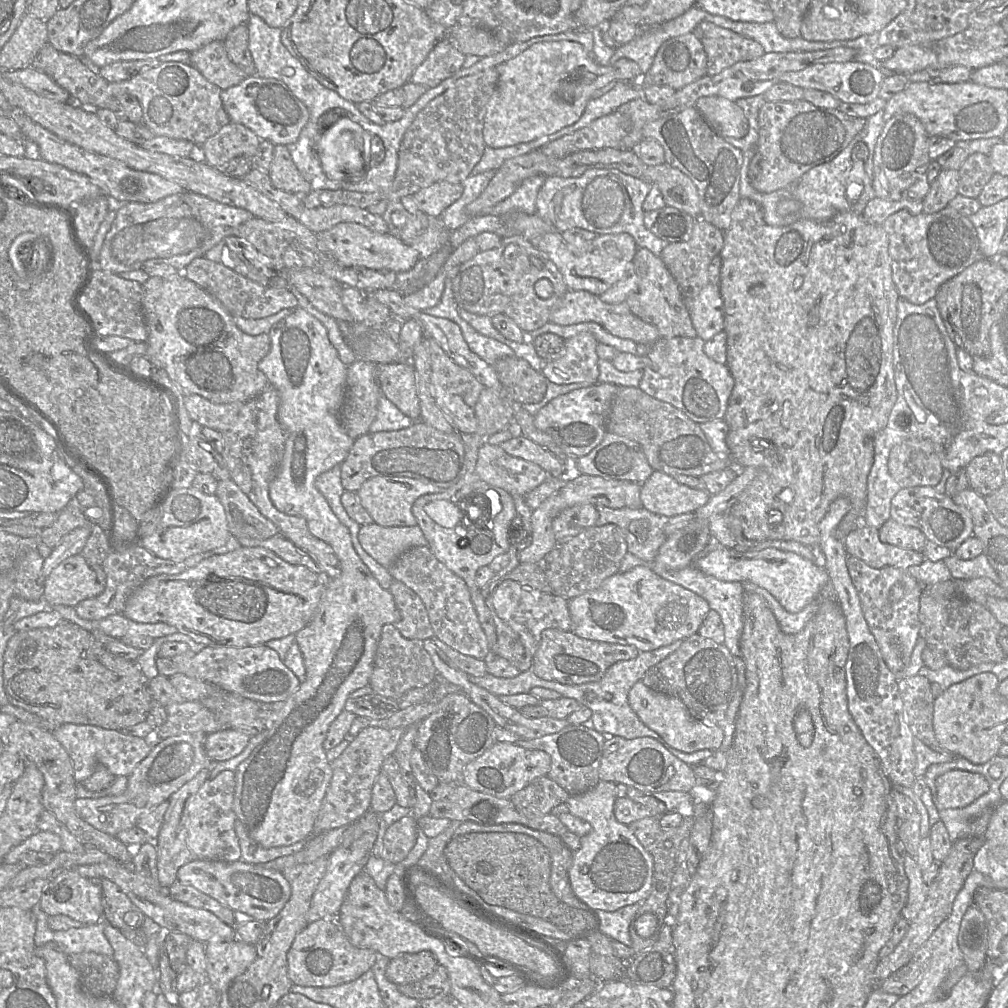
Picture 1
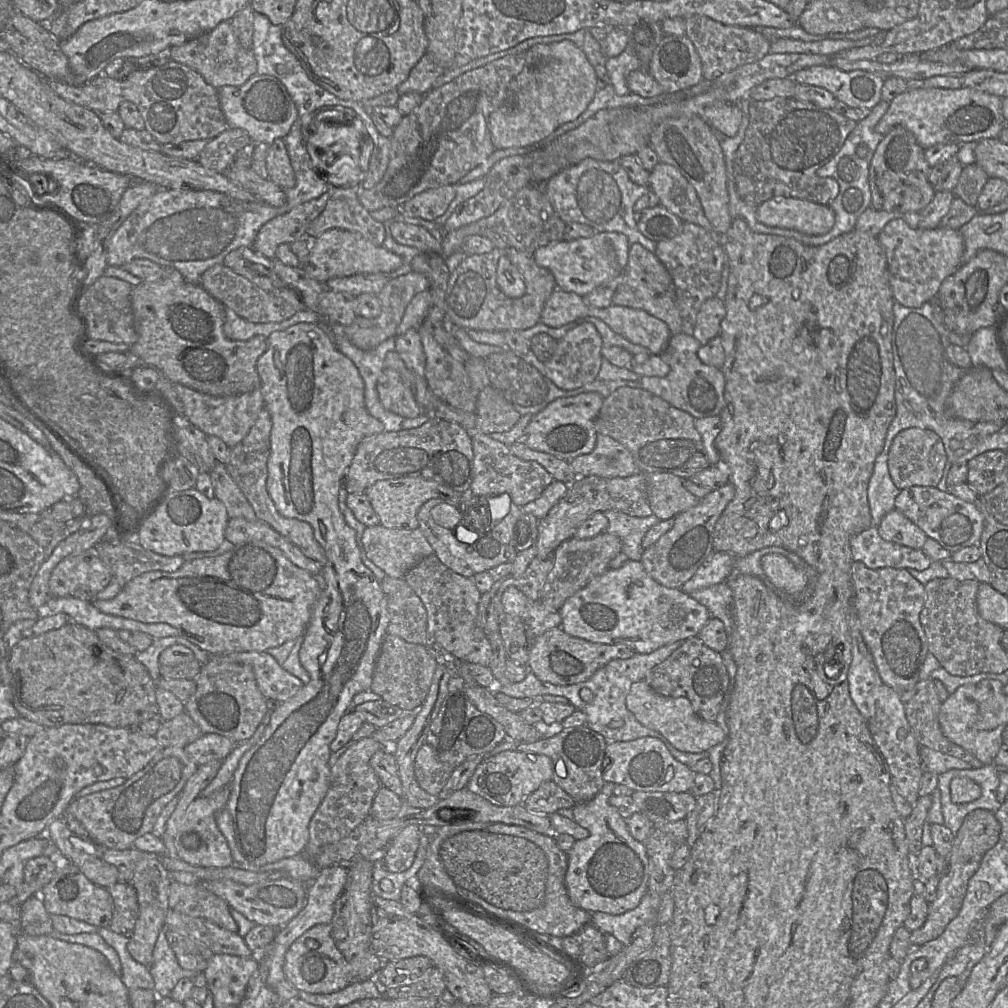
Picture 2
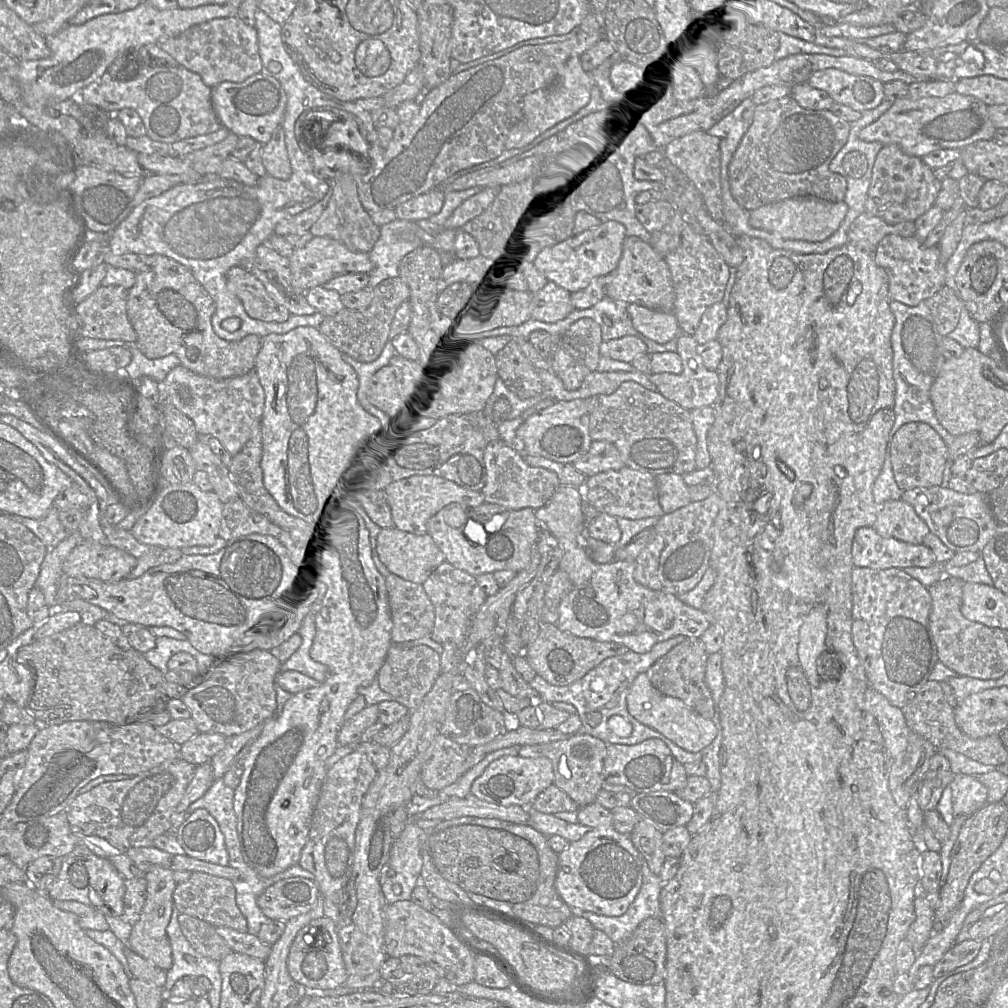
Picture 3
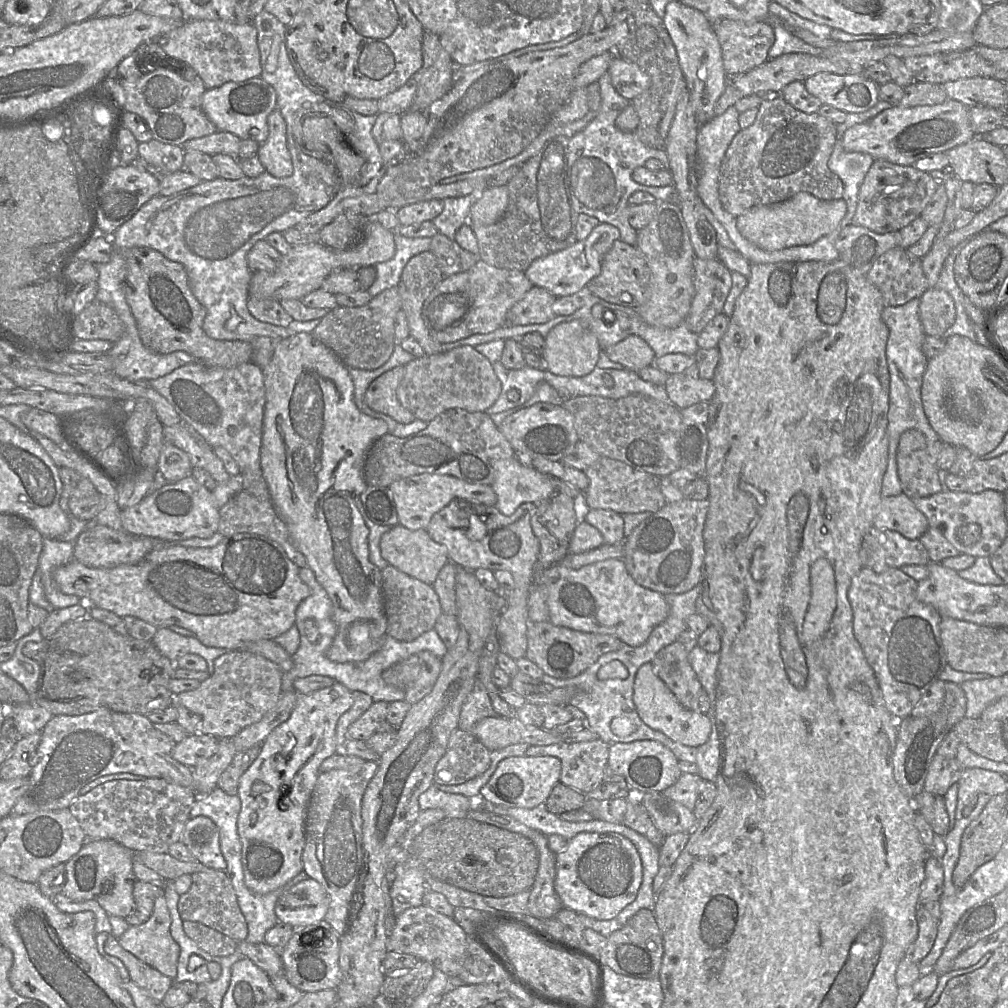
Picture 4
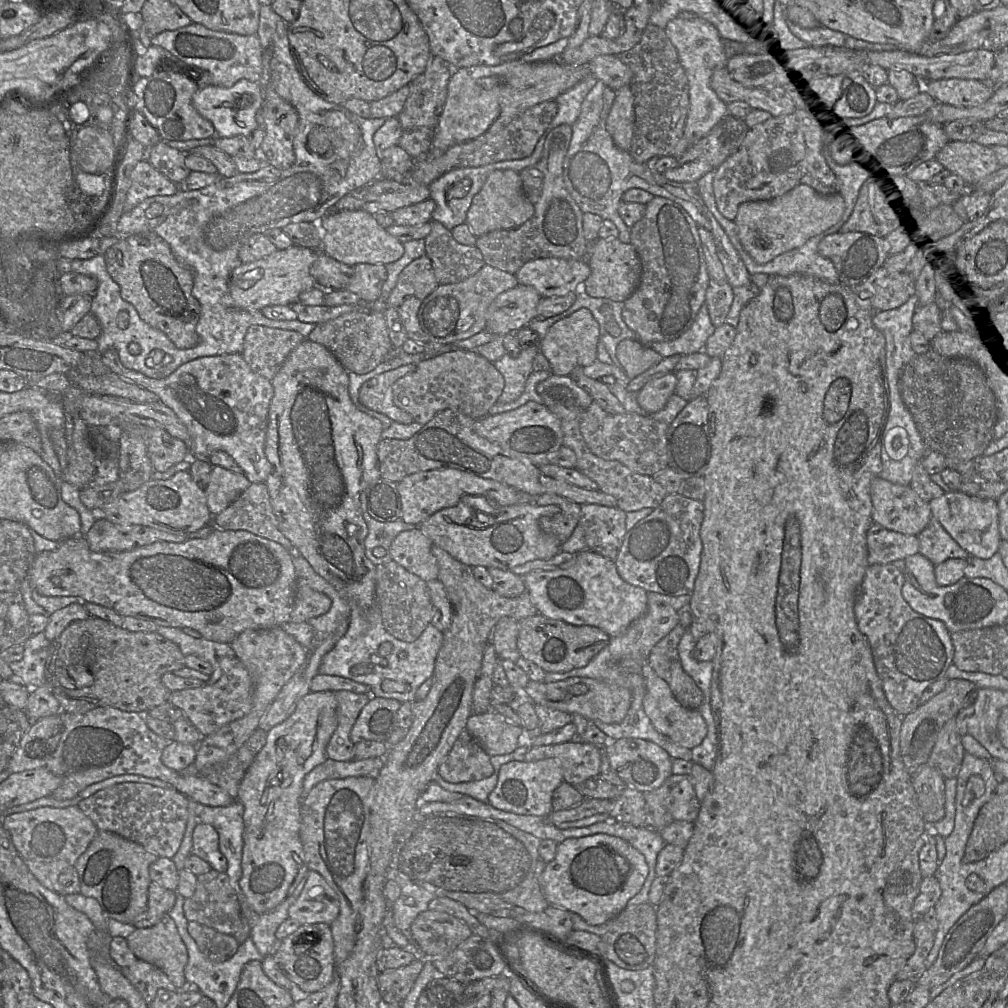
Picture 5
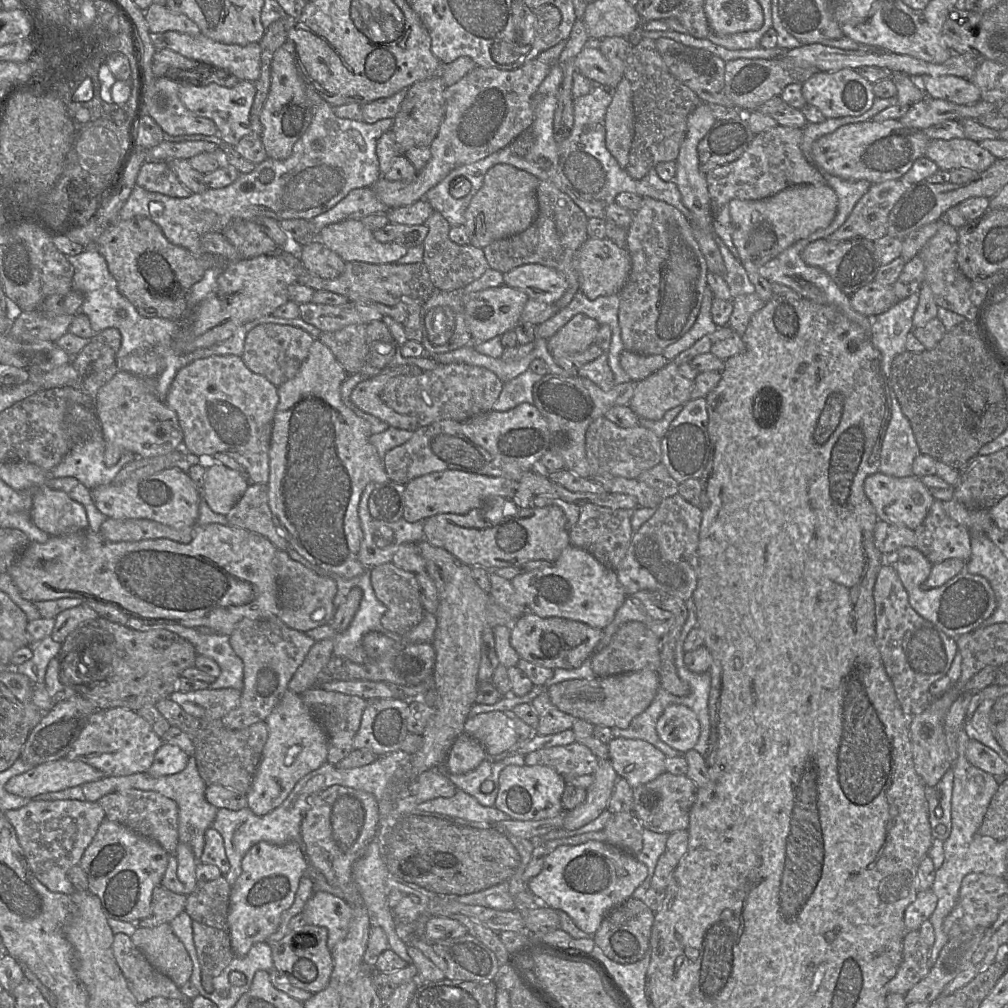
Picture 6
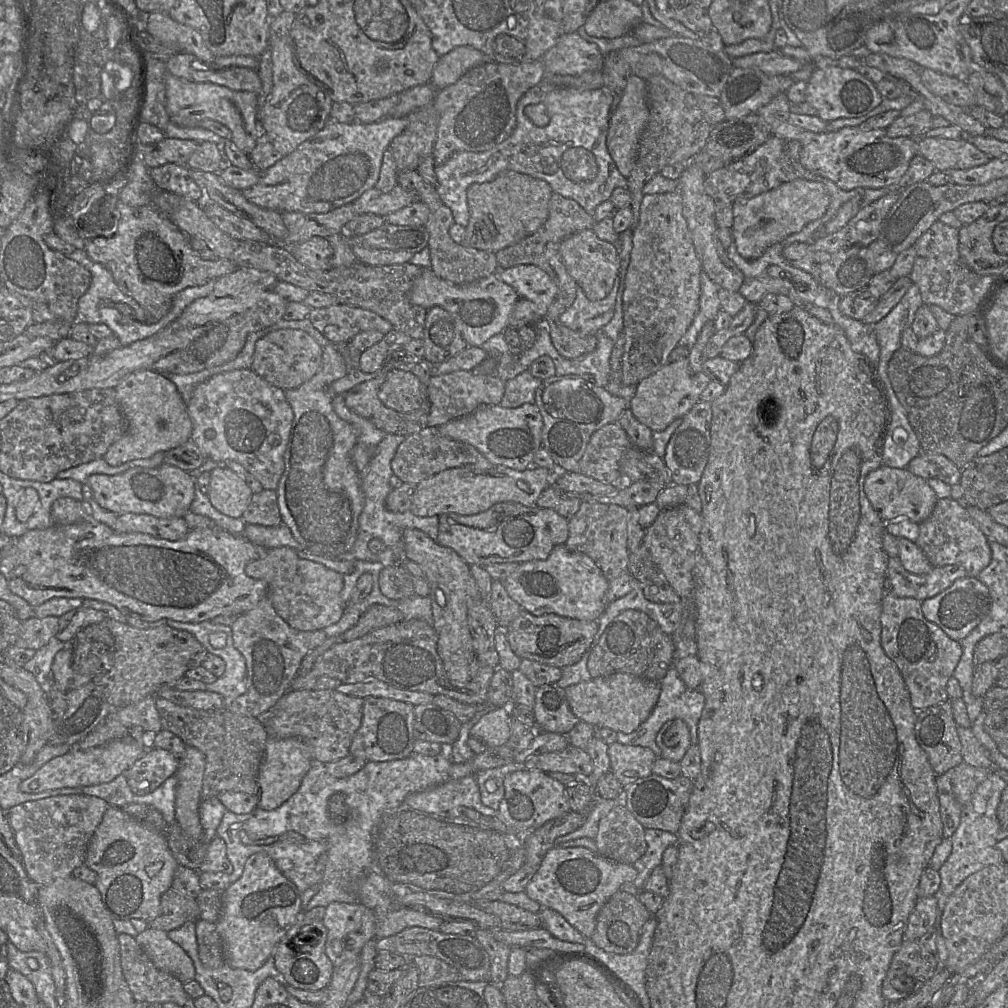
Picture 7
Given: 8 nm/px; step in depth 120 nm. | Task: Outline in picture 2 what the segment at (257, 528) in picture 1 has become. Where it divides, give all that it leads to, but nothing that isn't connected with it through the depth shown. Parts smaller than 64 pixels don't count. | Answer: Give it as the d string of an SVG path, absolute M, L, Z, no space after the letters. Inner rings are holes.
M217 462L210 471L210 476L215 497L224 503L229 518L258 520L253 507L228 473L225 464Z

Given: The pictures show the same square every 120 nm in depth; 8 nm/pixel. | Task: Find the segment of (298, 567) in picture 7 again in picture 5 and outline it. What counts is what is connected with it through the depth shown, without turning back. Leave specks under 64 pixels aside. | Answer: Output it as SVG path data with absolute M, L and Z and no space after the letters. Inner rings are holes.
M298 585L288 622L302 623L323 615L331 607L331 599L308 585Z

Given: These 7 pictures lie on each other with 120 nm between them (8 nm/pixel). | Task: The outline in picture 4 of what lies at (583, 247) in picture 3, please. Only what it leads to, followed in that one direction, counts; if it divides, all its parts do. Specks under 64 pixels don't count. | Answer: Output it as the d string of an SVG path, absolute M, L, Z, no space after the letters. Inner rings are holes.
M599 223L586 239L534 260L524 273L534 286L548 290L556 298L573 295L600 274L604 255L619 237L620 232L615 226Z

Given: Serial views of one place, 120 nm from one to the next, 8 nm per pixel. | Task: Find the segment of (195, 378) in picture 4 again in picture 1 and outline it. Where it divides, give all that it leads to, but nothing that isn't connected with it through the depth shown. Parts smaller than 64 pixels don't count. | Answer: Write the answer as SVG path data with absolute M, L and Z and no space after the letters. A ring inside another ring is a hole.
M192 394L184 396L184 405L190 418L200 427L224 431L236 420L243 403L215 404Z

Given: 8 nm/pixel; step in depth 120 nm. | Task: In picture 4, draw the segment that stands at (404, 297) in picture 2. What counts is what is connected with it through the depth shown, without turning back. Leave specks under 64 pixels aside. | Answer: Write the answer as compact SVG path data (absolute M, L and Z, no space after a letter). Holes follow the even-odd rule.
M397 285L385 289L363 306L337 306L329 310L312 334L333 350L346 366L374 370L385 364L393 352L395 321L400 310L401 298Z

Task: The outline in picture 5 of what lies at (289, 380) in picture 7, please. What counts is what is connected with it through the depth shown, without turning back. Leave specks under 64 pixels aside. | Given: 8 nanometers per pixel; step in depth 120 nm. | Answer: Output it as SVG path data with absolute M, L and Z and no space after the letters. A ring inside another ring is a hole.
M252 325L245 335L242 356L255 373L271 381L289 354L305 339L293 330Z

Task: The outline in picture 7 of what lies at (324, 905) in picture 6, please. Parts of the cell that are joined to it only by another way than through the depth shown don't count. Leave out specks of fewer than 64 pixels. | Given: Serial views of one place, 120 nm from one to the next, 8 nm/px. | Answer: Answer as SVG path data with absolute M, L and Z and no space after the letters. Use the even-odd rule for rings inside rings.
M332 902L322 919L327 929L326 955L334 967L352 957L359 957L364 945L374 938L376 917L362 903Z

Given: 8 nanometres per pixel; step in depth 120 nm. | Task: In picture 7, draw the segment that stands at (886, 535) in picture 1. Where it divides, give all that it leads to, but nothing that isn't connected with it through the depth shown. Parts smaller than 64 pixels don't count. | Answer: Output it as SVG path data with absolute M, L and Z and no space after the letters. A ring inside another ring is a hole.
M885 465L866 476L864 492L883 522L909 519L920 523L929 517L938 500L926 479L911 473L907 468L892 468Z

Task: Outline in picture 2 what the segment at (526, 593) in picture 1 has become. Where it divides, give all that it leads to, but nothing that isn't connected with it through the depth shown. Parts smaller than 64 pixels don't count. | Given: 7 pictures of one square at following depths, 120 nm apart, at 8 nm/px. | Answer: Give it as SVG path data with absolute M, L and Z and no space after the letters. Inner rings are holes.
M515 586L507 587L501 596L503 611L519 617L534 638L561 626L559 610L546 608L539 600L531 600Z

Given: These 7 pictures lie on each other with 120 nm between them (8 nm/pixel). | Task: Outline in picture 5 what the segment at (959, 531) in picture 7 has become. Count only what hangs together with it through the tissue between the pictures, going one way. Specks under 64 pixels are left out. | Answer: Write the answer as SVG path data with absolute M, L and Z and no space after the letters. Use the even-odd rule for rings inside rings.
M932 516L917 537L919 553L928 558L934 565L938 565L949 558L969 559L970 557L969 553Z

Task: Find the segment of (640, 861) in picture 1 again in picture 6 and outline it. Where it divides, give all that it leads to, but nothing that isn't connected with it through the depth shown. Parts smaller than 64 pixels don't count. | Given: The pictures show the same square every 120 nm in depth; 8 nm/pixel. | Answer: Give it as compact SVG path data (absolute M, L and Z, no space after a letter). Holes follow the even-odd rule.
M590 840L579 845L561 845L549 852L543 868L527 882L527 889L546 904L567 913L578 928L593 935L605 914L615 906L632 897L634 890L645 880L648 868L636 856L603 841Z

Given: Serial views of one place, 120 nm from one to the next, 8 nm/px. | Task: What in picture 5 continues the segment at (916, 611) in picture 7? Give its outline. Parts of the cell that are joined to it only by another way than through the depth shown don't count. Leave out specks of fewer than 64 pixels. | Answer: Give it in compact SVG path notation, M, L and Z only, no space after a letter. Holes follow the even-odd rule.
M892 563L869 565L854 605L858 629L869 642L885 696L901 717L920 706L920 698L931 684L946 678L954 656L945 624L911 608L902 595L904 582L904 574Z

